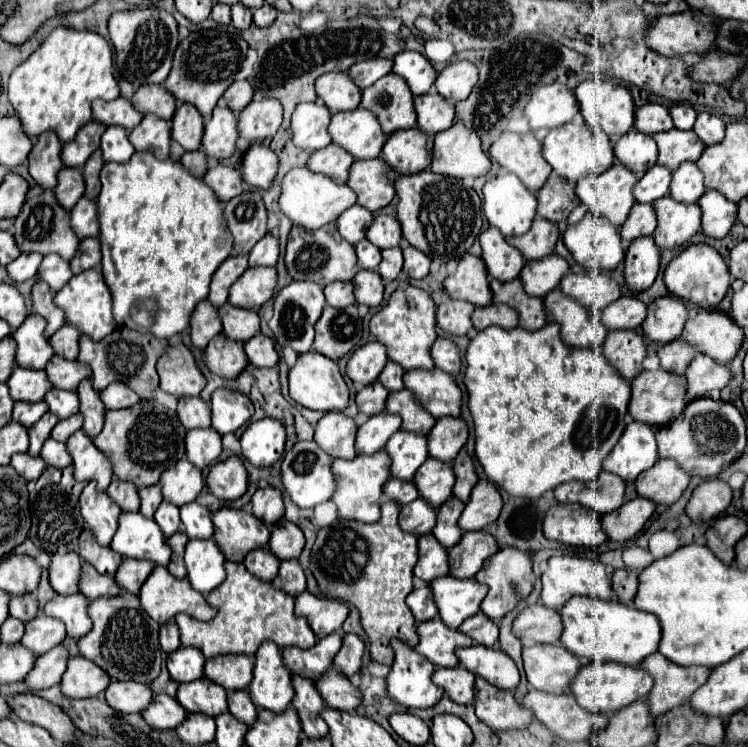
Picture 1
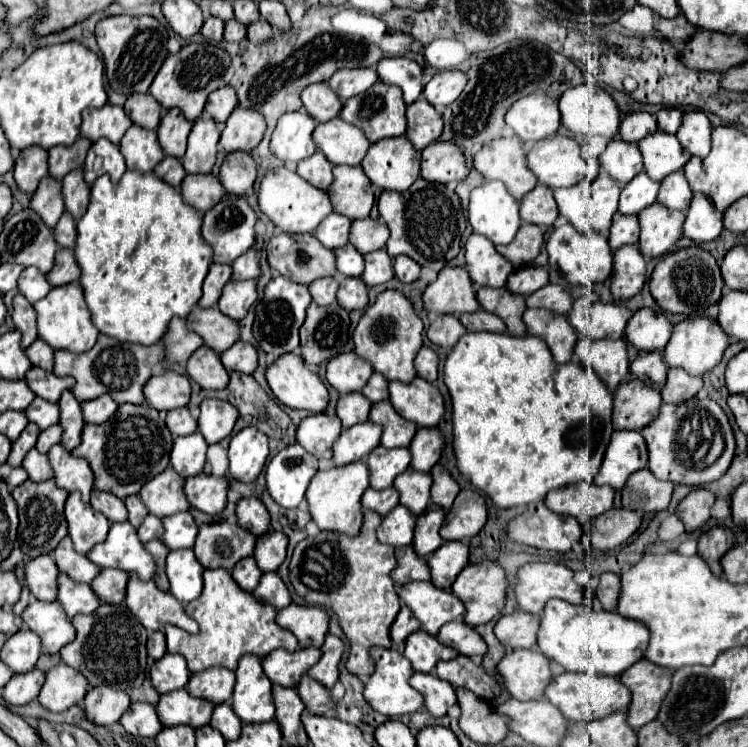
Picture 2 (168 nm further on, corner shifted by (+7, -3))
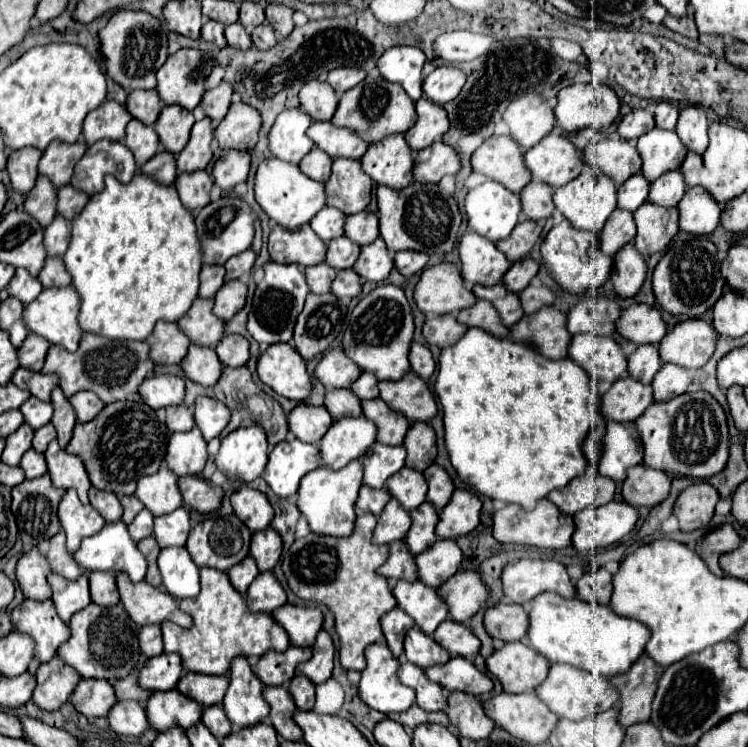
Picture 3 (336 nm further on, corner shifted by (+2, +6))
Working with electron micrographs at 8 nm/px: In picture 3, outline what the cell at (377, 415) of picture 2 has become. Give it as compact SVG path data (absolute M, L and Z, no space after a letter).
M380 397L362 401L362 411L364 411L364 417L376 423L380 443L402 445L406 431L410 427L410 421L402 413L396 413L394 409L390 409L384 401L380 401Z

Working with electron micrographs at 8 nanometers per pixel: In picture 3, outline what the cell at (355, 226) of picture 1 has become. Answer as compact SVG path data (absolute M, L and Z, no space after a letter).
M326 207L310 221L310 227L318 233L322 241L330 241L344 235L344 221L346 221L346 215L340 209Z

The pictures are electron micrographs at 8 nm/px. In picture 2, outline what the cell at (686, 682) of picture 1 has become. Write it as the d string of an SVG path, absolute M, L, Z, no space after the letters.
M645 658L619 676L619 680L631 690L631 706L627 712L627 724L631 728L637 730L657 716L659 706L671 688L671 676L671 668L655 666Z

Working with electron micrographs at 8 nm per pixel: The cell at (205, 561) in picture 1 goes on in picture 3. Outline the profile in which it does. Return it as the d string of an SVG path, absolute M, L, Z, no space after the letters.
M166 547L160 551L158 567L166 591L176 597L196 597L200 593L200 569L186 547Z

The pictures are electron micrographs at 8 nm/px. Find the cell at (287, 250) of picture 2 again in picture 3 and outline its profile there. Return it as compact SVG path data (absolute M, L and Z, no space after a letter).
M274 225L268 237L268 251L276 263L294 263L298 267L310 267L324 263L328 245L312 231L310 225L304 225L296 231Z

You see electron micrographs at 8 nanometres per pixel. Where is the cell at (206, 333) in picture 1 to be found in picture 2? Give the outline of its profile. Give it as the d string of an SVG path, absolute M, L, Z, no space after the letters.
M173 318L167 326L167 332L163 336L165 340L165 358L169 362L187 362L189 356L199 348L203 346L203 340L191 332L185 324L185 320L181 318Z

